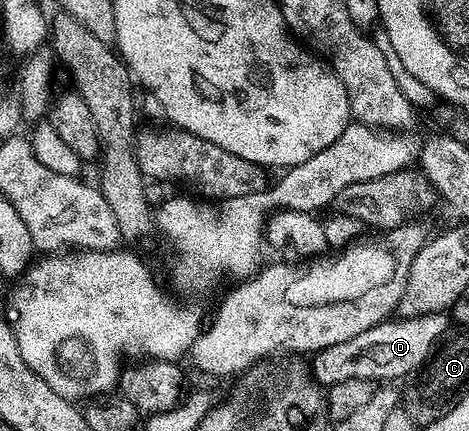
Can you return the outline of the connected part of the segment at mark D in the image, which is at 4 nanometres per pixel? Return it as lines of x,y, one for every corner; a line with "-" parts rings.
447,313
419,314
416,318
396,316
380,322
351,340
342,340
342,344
330,344
330,348
316,351
310,358
311,377
324,388
346,380
366,380
373,384
388,384
396,380
392,378
403,380
420,367
432,346
448,331
448,317

